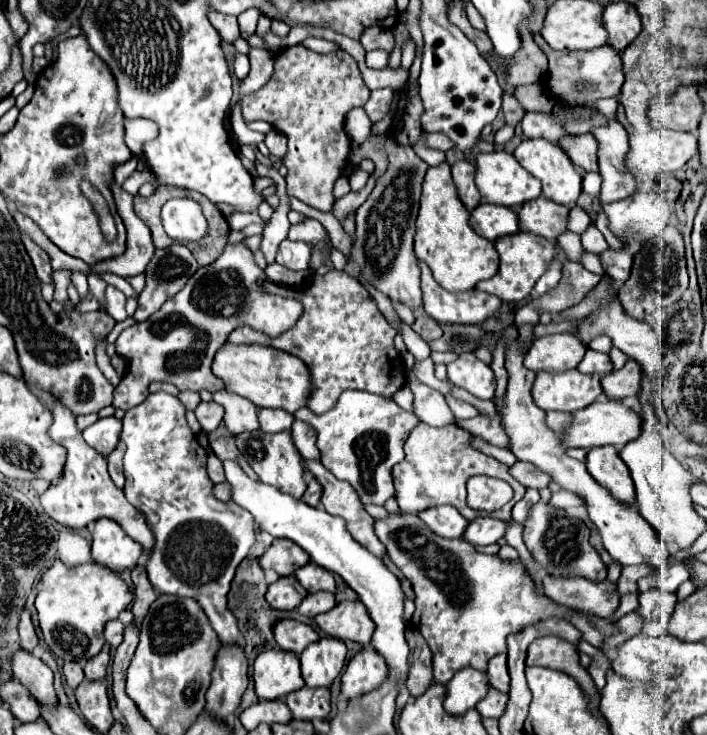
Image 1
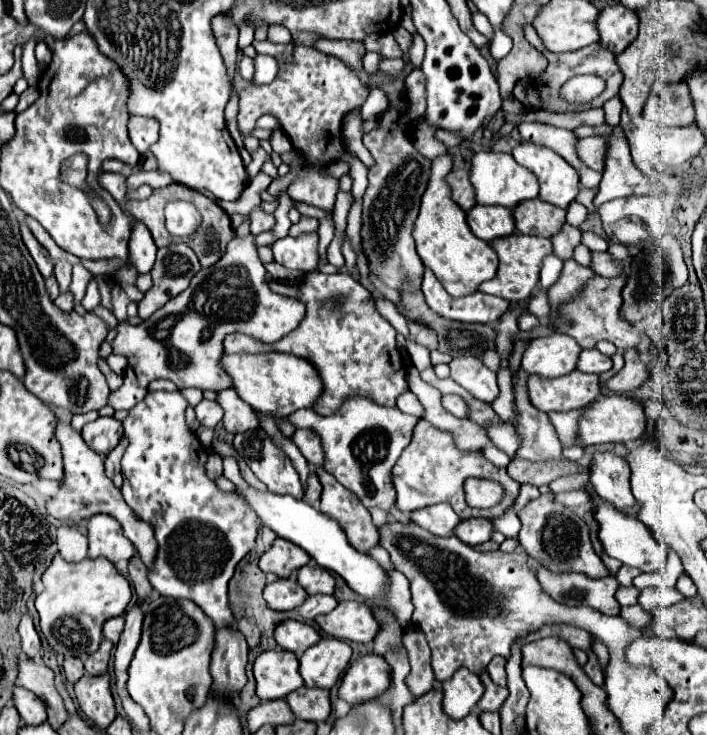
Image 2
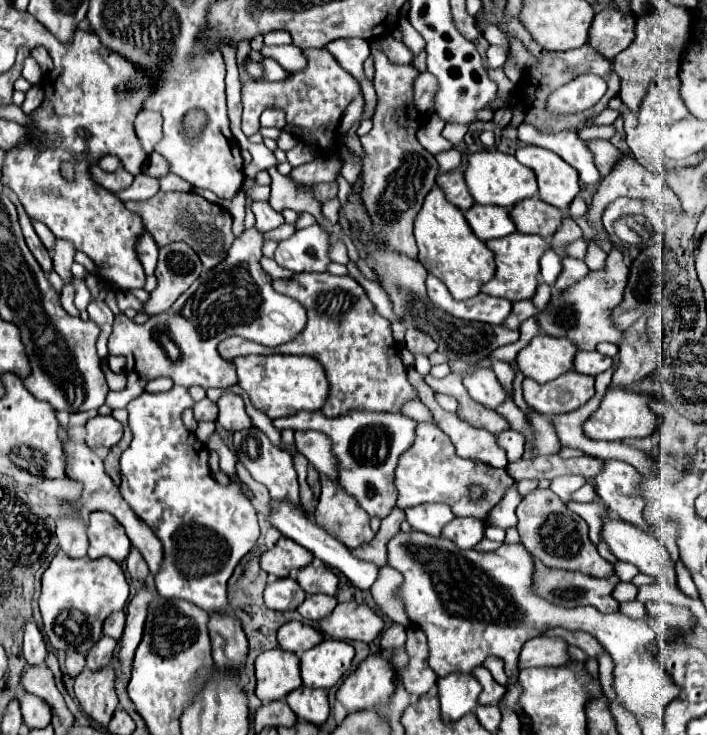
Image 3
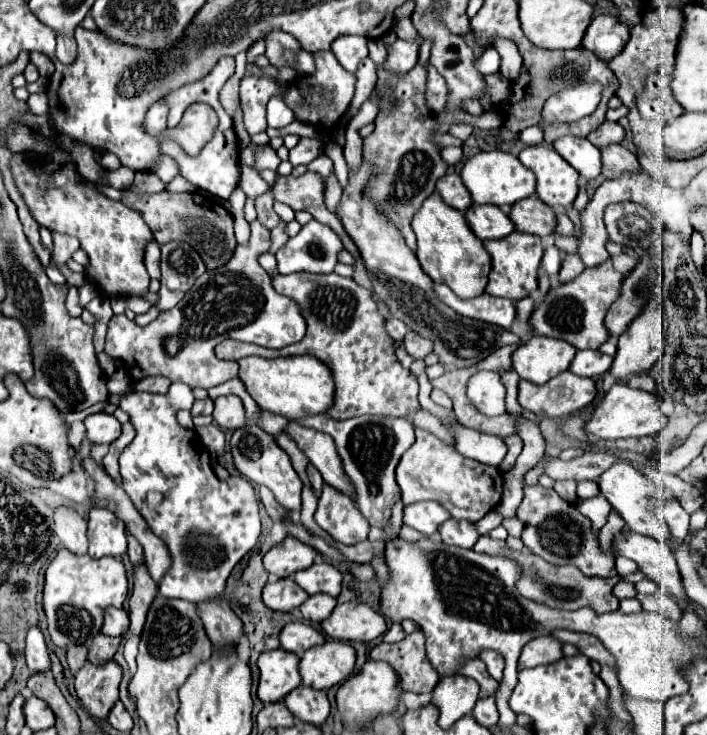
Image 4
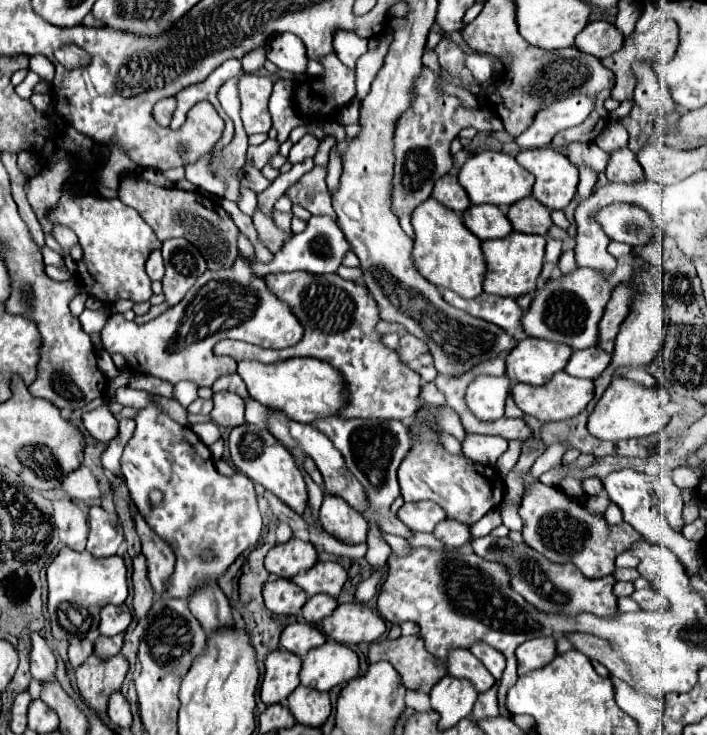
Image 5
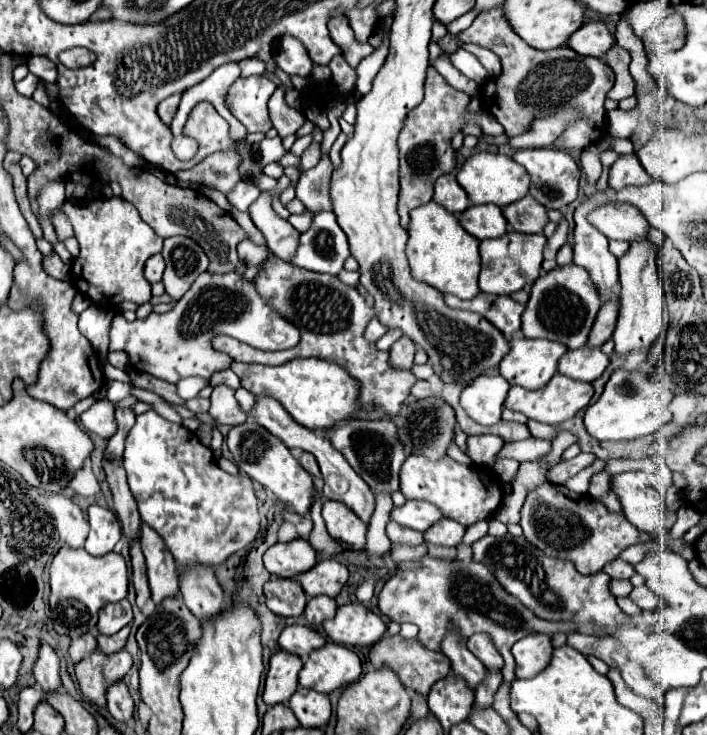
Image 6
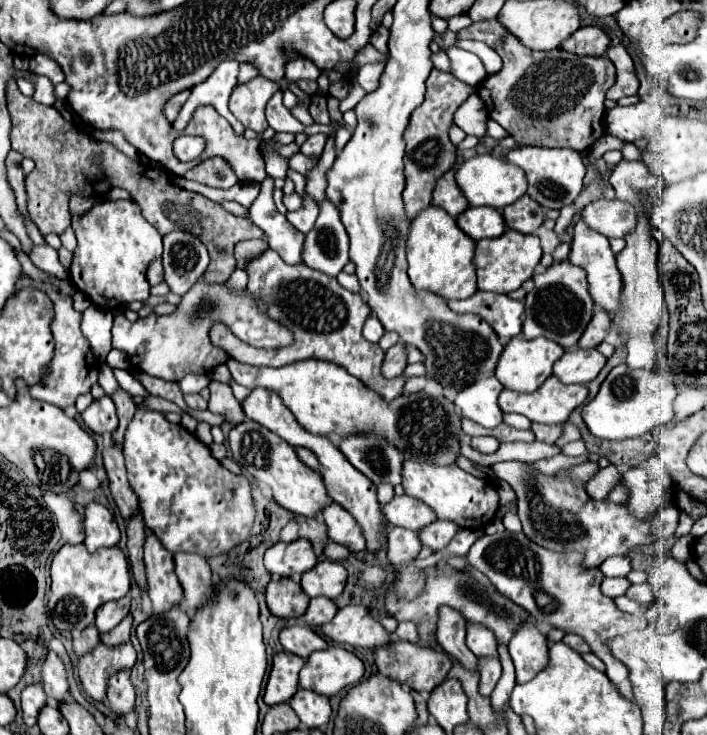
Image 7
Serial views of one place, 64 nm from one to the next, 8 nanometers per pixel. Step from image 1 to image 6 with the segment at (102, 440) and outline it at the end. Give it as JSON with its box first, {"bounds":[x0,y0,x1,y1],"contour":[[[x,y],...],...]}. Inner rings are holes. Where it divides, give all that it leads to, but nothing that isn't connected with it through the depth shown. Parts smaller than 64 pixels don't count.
{"bounds":[80,400,116,438],"contour":[[[96,400],[94,406],[90,406],[86,412],[80,414],[80,420],[86,430],[110,438],[116,432],[116,418],[114,418],[114,404],[110,400]]]}

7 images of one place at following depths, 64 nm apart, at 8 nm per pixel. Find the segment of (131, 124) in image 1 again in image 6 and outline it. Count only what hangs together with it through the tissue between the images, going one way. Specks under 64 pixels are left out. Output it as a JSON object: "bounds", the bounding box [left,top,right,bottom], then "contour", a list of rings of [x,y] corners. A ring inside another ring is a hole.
{"bounds":[158,94,182,126],"contour":[[[174,94],[174,96],[170,96],[170,98],[166,98],[164,102],[158,104],[158,116],[160,116],[162,122],[168,124],[168,126],[170,126],[172,118],[174,118],[174,114],[176,114],[176,110],[178,110],[180,96],[182,96],[182,94]]]}

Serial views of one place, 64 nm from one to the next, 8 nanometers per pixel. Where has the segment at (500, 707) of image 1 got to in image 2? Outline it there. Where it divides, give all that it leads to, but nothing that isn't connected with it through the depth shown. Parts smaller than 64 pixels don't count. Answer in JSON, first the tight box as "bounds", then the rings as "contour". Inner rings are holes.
{"bounds":[478,672,508,712],"contour":[[[482,672],[482,674],[480,674],[480,680],[482,680],[486,692],[484,692],[482,700],[478,702],[478,708],[480,708],[482,712],[498,712],[498,708],[500,708],[502,702],[504,702],[504,698],[508,696],[508,690],[502,688],[502,686],[492,684],[488,672]]]}

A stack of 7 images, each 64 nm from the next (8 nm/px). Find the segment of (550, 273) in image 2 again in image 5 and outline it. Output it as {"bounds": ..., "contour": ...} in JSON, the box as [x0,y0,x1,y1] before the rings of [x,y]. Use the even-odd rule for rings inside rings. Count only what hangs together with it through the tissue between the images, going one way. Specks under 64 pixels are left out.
{"bounds":[546,240,562,264],"contour":[[[548,240],[546,244],[546,262],[556,264],[562,252],[562,240]]]}

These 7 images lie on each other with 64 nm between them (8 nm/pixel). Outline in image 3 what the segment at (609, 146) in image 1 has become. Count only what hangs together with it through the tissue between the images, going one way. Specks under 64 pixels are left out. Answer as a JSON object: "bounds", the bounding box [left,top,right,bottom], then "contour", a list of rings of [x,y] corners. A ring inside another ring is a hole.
{"bounds":[586,154,682,230],"contour":[[[626,154],[624,160],[620,160],[620,164],[614,168],[614,172],[610,172],[610,174],[600,182],[600,186],[598,186],[598,190],[596,190],[596,194],[594,194],[594,200],[592,200],[592,204],[590,204],[588,212],[586,212],[586,220],[588,220],[588,224],[590,224],[592,228],[596,228],[596,230],[603,228],[601,218],[604,208],[606,208],[610,202],[614,202],[616,198],[650,200],[650,202],[656,202],[656,204],[662,204],[662,206],[670,208],[670,210],[676,212],[676,214],[682,214],[680,198],[666,186],[666,182],[664,182],[662,178],[658,178],[658,176],[652,174],[652,172],[648,172],[648,170],[646,170],[644,166],[640,166],[640,164],[634,160],[634,156],[630,156],[630,154]]]}

